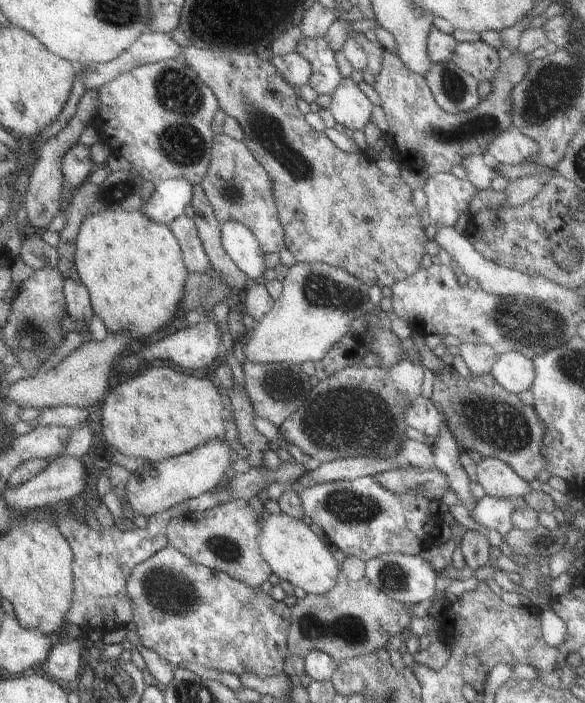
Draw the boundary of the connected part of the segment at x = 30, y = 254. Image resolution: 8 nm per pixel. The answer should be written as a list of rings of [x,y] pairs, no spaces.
[[[29,235],[24,238],[20,257],[28,266],[36,270],[47,268],[58,269],[61,254],[59,247],[54,248],[50,246],[43,237]]]

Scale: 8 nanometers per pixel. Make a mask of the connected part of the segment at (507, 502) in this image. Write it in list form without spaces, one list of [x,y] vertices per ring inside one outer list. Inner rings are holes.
[[[484,495],[477,505],[471,510],[472,520],[480,526],[485,526],[487,531],[497,530],[501,536],[505,536],[510,529],[511,514],[518,497],[493,497]]]

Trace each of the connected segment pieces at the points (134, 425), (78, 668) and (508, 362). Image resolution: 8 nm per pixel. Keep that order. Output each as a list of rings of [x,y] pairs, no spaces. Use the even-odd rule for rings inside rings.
[[[153,365],[138,372],[133,378],[122,382],[111,390],[103,403],[103,434],[112,449],[131,457],[142,457],[150,463],[159,463],[184,453],[195,451],[212,439],[225,440],[226,436],[226,402],[212,376],[198,378],[178,372],[172,366]]]
[[[83,636],[82,640],[68,638],[68,640],[62,640],[58,645],[55,646],[54,650],[52,650],[51,654],[48,655],[48,660],[43,664],[41,671],[48,676],[52,677],[56,680],[76,680],[80,674],[82,674],[82,654],[84,654],[84,638],[88,636]]]
[[[505,352],[497,358],[490,374],[508,392],[518,395],[531,387],[535,377],[533,360],[519,352]]]

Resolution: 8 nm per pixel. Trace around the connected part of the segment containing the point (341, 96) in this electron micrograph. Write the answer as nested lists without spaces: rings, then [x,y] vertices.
[[[351,77],[342,79],[331,94],[331,98],[327,110],[332,113],[337,127],[342,131],[351,133],[356,129],[364,128],[364,125],[370,121],[374,105]]]

